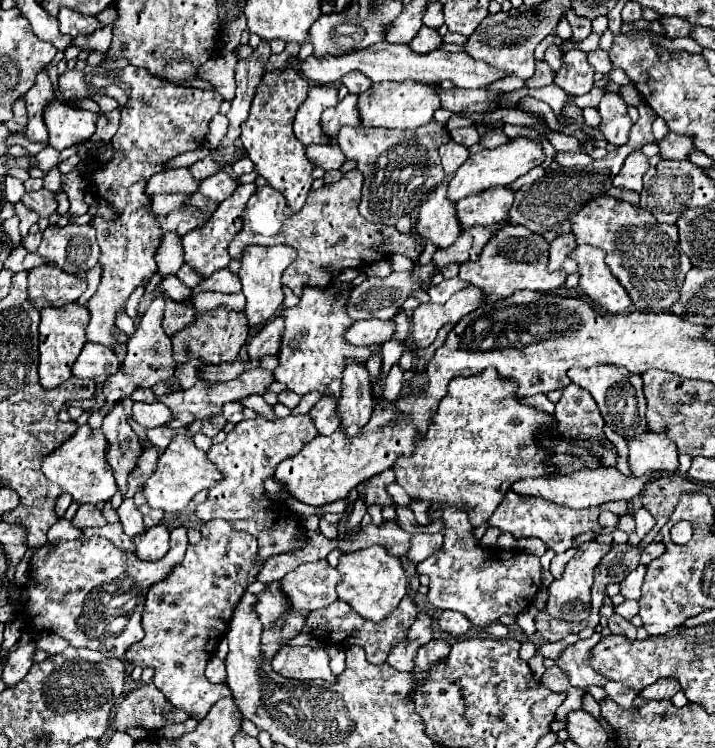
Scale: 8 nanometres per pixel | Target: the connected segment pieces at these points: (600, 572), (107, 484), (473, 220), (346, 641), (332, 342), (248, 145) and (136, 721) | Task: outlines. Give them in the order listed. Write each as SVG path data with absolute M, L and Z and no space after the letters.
M628 543L626 545L612 545L612 551L600 561L600 567L596 567L594 585L592 585L592 611L590 617L584 621L590 627L596 627L600 623L598 611L602 607L602 601L606 597L606 587L610 583L620 583L630 571L634 571L640 563L640 551L634 549Z
M80 425L80 429L76 431L76 435L72 435L70 441L62 443L62 447L58 447L52 455L44 457L42 471L52 483L60 485L66 493L70 493L74 501L96 505L98 501L112 499L112 495L118 491L112 467L106 461L106 451L108 441L102 429L90 429L88 425Z
M490 187L478 195L460 199L456 203L458 219L462 227L472 227L472 225L488 227L508 217L512 201L514 201L514 191L510 187Z
M404 597L402 603L398 605L398 609L392 611L384 621L378 621L378 623L360 617L356 611L352 611L352 607L348 607L348 603L334 601L328 607L322 607L322 609L312 611L308 615L308 619L306 619L306 625L304 625L304 631L302 633L312 635L312 637L320 637L324 643L336 645L340 649L346 649L350 645L358 645L358 647L362 647L366 651L366 659L370 663L382 665L382 663L386 663L388 651L400 639L404 639L404 635L408 633L408 627L416 621L416 617L418 617L418 611L416 611L416 605L412 603L410 597Z
M330 283L326 287L304 285L300 303L296 307L282 307L278 317L284 319L284 331L278 351L280 365L274 369L276 381L288 385L290 391L306 395L310 391L320 391L322 395L340 397L342 393L342 371L346 359L354 359L360 353L360 347L348 343L344 333L352 327L352 319L346 313L352 283Z
M292 69L266 73L256 89L250 115L242 123L242 133L240 133L240 141L248 157L254 161L254 171L262 175L268 181L268 185L272 185L276 191L280 191L286 197L292 211L302 209L312 185L314 165L306 159L306 149L292 131L296 111L306 101L308 89L310 83L302 75L296 75L296 71Z
M148 683L130 691L128 697L118 705L112 727L116 731L126 731L128 727L144 727L154 731L186 719L190 719L186 711L172 707L168 699L164 699L164 695L160 695L160 691Z

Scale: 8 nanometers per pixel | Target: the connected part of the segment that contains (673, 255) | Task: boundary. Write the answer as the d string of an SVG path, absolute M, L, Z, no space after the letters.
M596 197L572 217L572 233L578 245L600 247L606 253L606 265L612 275L626 287L636 309L668 311L680 297L680 283L690 271L688 257L680 251L676 225L658 223L646 209L612 199Z

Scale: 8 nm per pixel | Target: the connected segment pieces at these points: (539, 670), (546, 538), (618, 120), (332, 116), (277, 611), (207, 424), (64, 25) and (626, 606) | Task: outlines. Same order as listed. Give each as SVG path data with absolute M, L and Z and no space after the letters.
M536 653L536 655L528 661L528 665L530 665L532 673L534 673L534 679L536 679L536 681L540 681L540 677L542 677L542 675L544 675L544 671L546 671L546 667L544 667L544 655Z
M508 491L508 495L504 497L504 501L496 507L496 511L492 513L492 519L488 519L490 527L498 527L502 533L512 533L516 539L520 537L538 537L542 539L554 553L564 553L574 545L574 539L582 533L602 533L602 527L598 525L598 515L600 511L612 511L614 515L624 515L628 511L628 501L610 501L604 503L604 507L592 507L592 509L582 509L582 511L572 511L568 507L556 507L554 503L544 503L544 499L520 499L520 495L516 495L514 491Z
M606 93L598 105L600 111L600 131L604 139L616 147L628 143L630 137L630 117L626 113L626 105L618 93Z
M348 93L342 101L338 101L334 107L322 113L322 127L330 135L332 145L336 145L336 133L340 131L340 127L344 125L360 127L360 113L358 113L356 101L358 101L358 95Z
M272 583L266 591L258 593L256 613L260 615L264 629L268 629L280 615L284 615L284 611L288 611L288 599L284 599L280 583Z
M218 415L216 419L200 419L200 421L194 421L192 425L188 425L188 437L194 437L196 433L204 433L206 437L214 437L218 431L224 429L226 425L226 417Z
M66 7L60 9L58 21L60 21L60 31L64 31L66 35L72 35L72 37L88 35L88 33L94 33L96 29L104 27L96 17L86 17L86 15L80 15Z
M624 601L622 605L614 607L614 611L616 611L618 615L622 615L624 619L632 621L632 617L634 617L634 615L638 615L638 603L636 603L636 601Z

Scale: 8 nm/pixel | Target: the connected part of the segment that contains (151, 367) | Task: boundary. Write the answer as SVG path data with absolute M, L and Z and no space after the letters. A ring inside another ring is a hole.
M160 293L160 295L152 301L152 305L148 307L146 315L142 317L142 321L140 321L134 337L128 341L128 355L126 355L122 367L118 369L118 373L116 373L114 377L110 375L110 377L106 379L106 385L104 385L104 389L102 389L102 393L106 395L106 405L102 407L102 413L108 413L110 407L112 407L112 403L130 397L130 393L132 393L136 387L148 387L148 389L150 389L150 387L154 387L156 383L166 381L166 383L170 385L170 391L172 391L172 393L174 393L174 391L182 391L180 383L176 383L178 379L174 377L176 365L172 363L170 339L162 333L164 329L160 329L160 315L162 315L162 309L164 309L166 299L168 299L168 297L166 297L164 293ZM156 347L160 347L160 351L156 351Z

